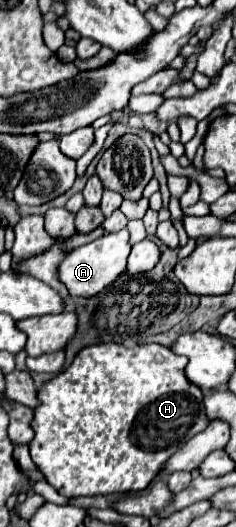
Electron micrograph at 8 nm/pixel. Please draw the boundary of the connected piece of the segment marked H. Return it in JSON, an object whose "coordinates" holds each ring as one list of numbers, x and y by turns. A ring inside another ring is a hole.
{"coordinates":[[97,344,97,346,89,346,83,348,77,358,73,360,73,364,69,368,65,368,61,374,57,374,53,380,49,380,41,390,39,390,39,406,35,408,35,420,33,420,33,430,35,430,35,438,29,442,31,448,31,458,37,464,37,468,43,472,45,480,63,496,71,498,71,496,97,496,97,494,117,494,117,492,137,492,149,486,149,482,163,470,165,462,189,440,193,438,197,432,205,430,209,420,205,416,205,406,203,406,203,390,189,382,189,378,185,376,185,366,187,366,187,358,175,354,171,348,161,346,161,344,141,344,141,346,133,346,133,348,125,348,123,344]]}

